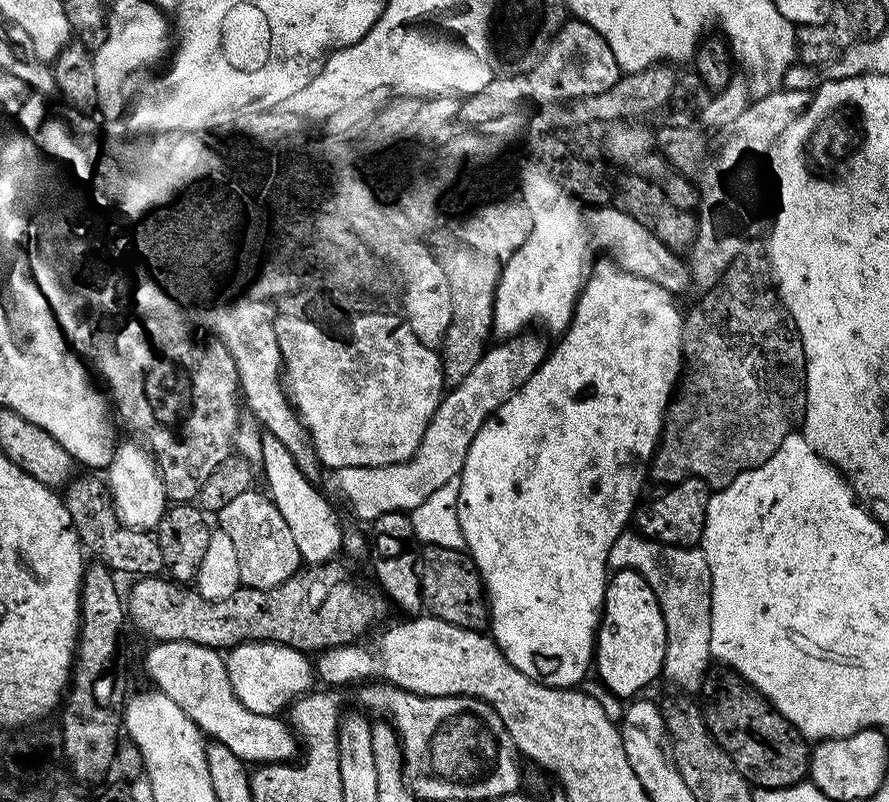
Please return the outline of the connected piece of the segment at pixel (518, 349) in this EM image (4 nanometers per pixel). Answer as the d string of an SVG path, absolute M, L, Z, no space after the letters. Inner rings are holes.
M532 334L509 336L496 342L500 344L493 343L489 347L478 362L478 366L474 366L474 370L470 370L470 374L466 374L466 378L462 378L462 382L458 382L451 389L452 393L449 396L447 393L441 399L440 405L434 410L434 414L418 442L416 453L409 460L403 460L401 464L387 464L377 468L346 466L335 469L329 475L332 476L328 480L329 486L348 503L349 510L358 519L371 522L382 518L382 514L387 512L411 513L412 509L422 506L422 502L426 502L426 498L430 498L430 494L434 494L434 490L453 483L459 477L460 470L464 465L464 458L470 448L470 442L474 440L474 434L484 425L492 412L498 410L498 406L502 406L502 402L506 402L510 398L510 394L518 391L540 369L540 363L544 361L546 347L544 348L543 338L528 335Z

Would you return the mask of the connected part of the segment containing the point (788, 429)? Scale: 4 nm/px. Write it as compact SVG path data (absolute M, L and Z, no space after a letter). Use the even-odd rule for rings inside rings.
M745 243L743 250L734 258L734 262L730 262L730 266L722 274L719 282L713 288L707 289L701 296L704 297L689 312L687 309L684 316L682 371L669 403L668 411L664 414L664 428L660 432L660 442L656 446L656 452L652 455L650 469L652 468L653 478L658 483L664 484L660 486L671 486L691 476L699 476L701 480L708 483L709 489L719 490L728 485L738 474L751 468L757 468L759 464L766 462L766 458L770 458L770 454L774 454L774 450L778 450L778 446L782 446L784 439L797 431L798 425L804 419L804 411L806 410L806 394L808 393L806 366L808 363L802 346L802 338L798 334L795 324L792 323L792 317L781 304L779 295L774 291L772 266L768 262L763 243Z

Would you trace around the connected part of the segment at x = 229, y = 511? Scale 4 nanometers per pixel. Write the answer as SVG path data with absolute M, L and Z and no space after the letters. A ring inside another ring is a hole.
M249 490L238 494L218 514L219 531L234 542L238 553L238 574L245 588L273 588L292 576L301 567L302 561L293 535L286 526L282 514L275 508L263 491ZM261 492L261 493L260 493Z

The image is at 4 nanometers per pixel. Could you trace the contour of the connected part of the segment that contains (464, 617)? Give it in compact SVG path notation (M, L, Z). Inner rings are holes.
M425 547L423 551L424 557L421 555L418 560L420 602L423 611L454 626L473 630L483 629L489 619L490 609L486 603L486 590L476 571L476 565L463 551L454 548Z

